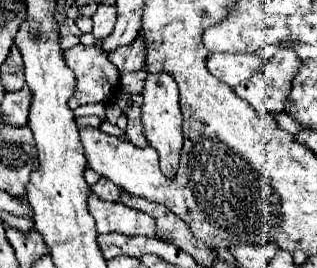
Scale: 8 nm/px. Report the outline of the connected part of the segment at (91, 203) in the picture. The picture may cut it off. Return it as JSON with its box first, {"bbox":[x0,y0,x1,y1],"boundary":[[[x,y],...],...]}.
{"bbox":[88,194,156,238],"boundary":[[[96,194],[88,196],[88,212],[96,220],[96,232],[108,234],[128,234],[128,236],[148,236],[156,238],[156,224],[152,222],[152,216],[132,210],[124,206],[122,202],[104,202]]]}

